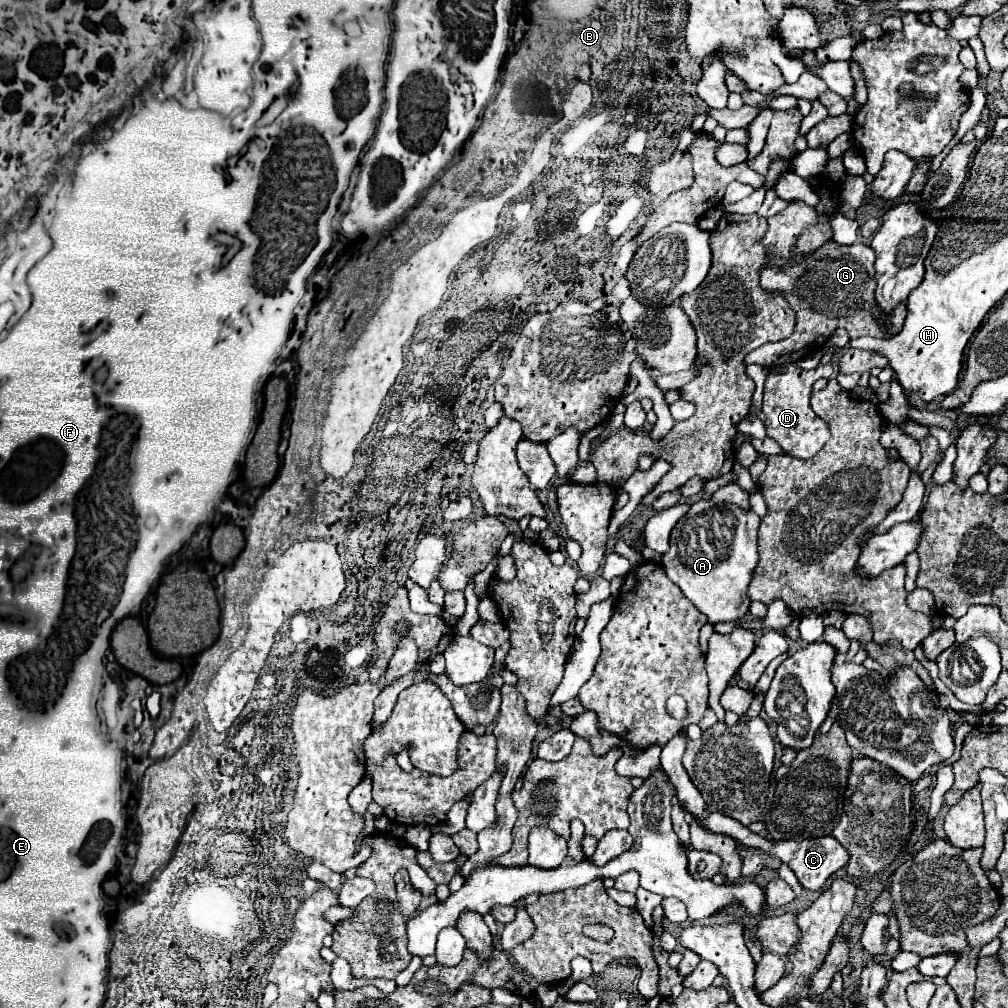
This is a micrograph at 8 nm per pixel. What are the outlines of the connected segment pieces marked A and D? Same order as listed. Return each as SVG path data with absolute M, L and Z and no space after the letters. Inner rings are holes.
M698 500L678 520L670 534L670 550L662 556L662 566L668 578L682 590L682 594L708 616L708 622L732 622L744 618L750 606L748 584L752 582L758 562L758 526L760 518L754 512L740 510L732 504L716 506L712 500Z
M786 364L780 374L768 374L764 384L764 400L762 400L762 412L766 416L766 436L776 440L784 454L790 454L794 458L812 458L830 438L828 424L818 418L810 410L810 396L812 386L818 378L830 378L834 368L830 364L820 364L816 370L800 370L796 364Z

